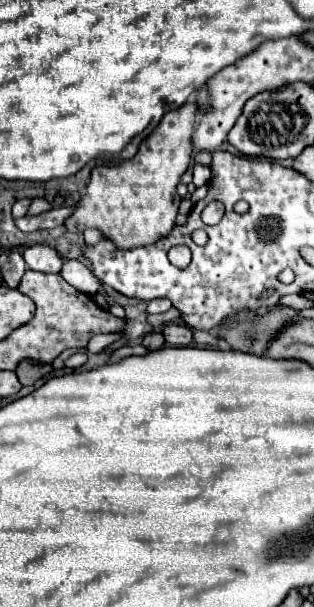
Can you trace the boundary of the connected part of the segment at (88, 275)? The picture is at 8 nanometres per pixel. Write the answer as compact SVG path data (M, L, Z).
M70 260L70 262L66 262L64 266L62 266L62 278L68 282L68 284L72 284L74 288L78 288L78 290L82 290L84 294L88 292L88 294L96 294L98 292L98 288L100 288L100 280L90 272L90 268L84 264L84 262L80 262L80 260Z

